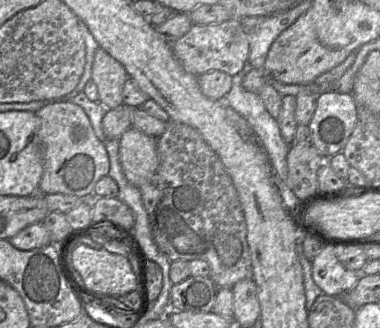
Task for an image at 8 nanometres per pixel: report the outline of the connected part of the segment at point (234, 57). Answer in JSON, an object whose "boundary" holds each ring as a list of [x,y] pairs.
{"boundary":[[[232,18],[219,24],[193,24],[190,30],[174,43],[173,53],[188,73],[199,76],[212,70],[223,71],[230,76],[240,72],[249,56],[249,39],[240,19]]]}

